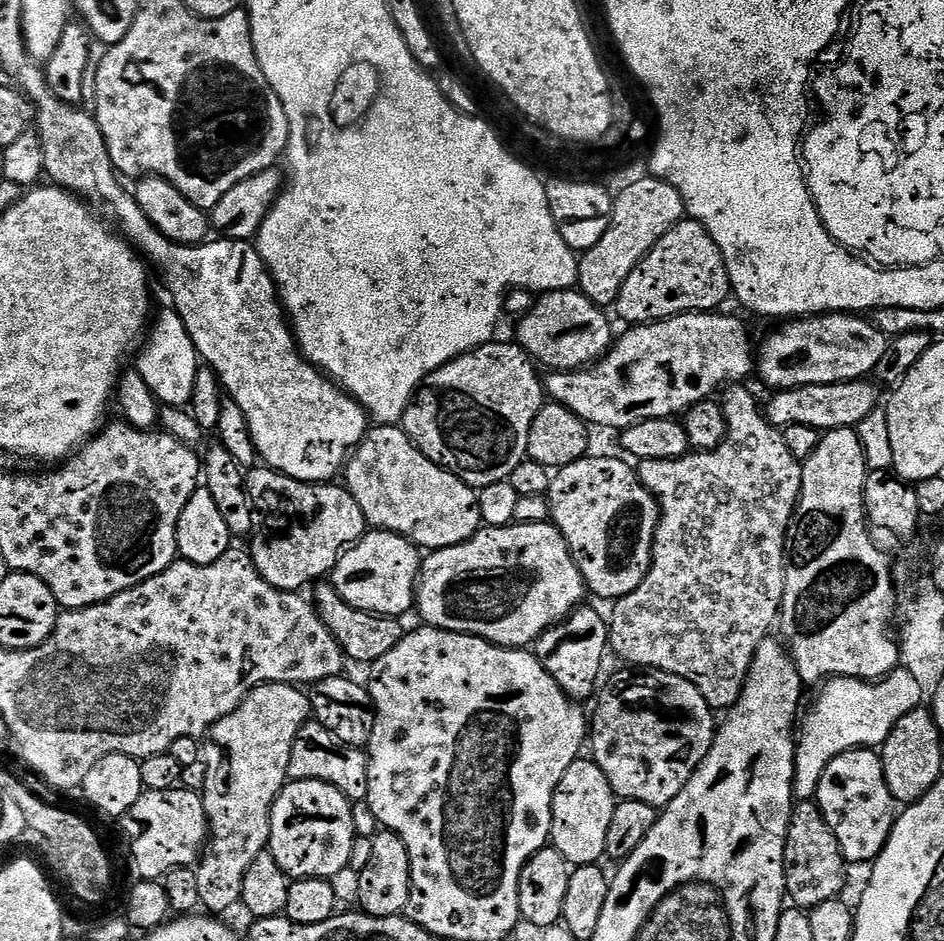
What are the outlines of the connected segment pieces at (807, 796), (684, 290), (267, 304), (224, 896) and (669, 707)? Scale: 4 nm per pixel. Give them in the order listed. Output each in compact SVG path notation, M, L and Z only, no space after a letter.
M902 666L881 676L879 680L855 680L833 676L823 681L820 693L808 713L802 716L796 745L796 776L792 779L792 795L797 801L812 800L820 775L838 754L855 748L879 749L902 714L921 707L925 689Z
M685 218L679 220L666 234L662 234L662 238L658 238L658 242L651 250L645 253L644 256L641 256L638 263L632 267L631 272L628 273L627 278L624 279L623 284L621 284L620 291L616 293L614 309L616 308L617 314L625 320L625 325L653 324L655 320L669 320L672 316L683 316L685 312L711 312L719 309L719 304L722 303L724 299L729 299L729 296L730 289L728 287L728 277L724 271L724 260L720 256L720 251L716 249L715 242L708 237L708 231L700 225L699 220Z
M36 68L24 76L24 92L36 103L34 131L40 140L47 179L52 179L49 181L55 187L75 194L81 201L101 204L108 211L109 218L120 227L119 235L149 265L160 264L160 280L172 299L171 307L180 315L192 345L196 347L197 357L216 371L221 386L228 391L225 392L227 399L233 400L242 410L257 457L273 472L281 472L295 480L305 480L308 484L331 481L335 477L332 475L341 471L346 455L368 432L370 417L351 396L309 366L300 355L260 253L255 247L248 246L241 256L232 256L224 264L224 244L220 240L212 238L203 244L174 244L163 236L142 210L138 210L129 189L120 185L121 177L108 161L108 151L95 115L91 111L79 112L79 107L58 101L47 89L43 71Z
M261 684L259 688L252 689L233 712L212 725L210 737L216 748L210 749L206 756L207 776L202 789L206 832L210 839L194 868L198 898L205 913L224 914L220 912L237 907L246 870L250 870L254 858L261 856L267 849L272 804L289 779L288 763L292 743L298 730L309 720L308 698L299 687L291 684Z
M624 670L595 697L596 709L590 712L591 759L604 771L604 777L620 800L646 802L651 808L663 810L686 786L696 767L706 758L718 731L713 709L690 682L669 672L655 670Z

